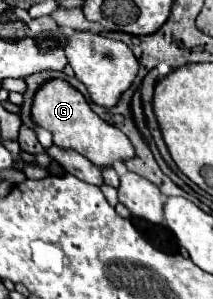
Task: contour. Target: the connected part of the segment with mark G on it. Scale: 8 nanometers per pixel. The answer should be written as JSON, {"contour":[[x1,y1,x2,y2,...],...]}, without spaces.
{"contour":[[49,80,35,94,31,116,35,124,47,128,53,134,53,144,63,150,75,150,89,158,97,168,113,166,115,162,127,162,135,156,135,148,129,138,115,126,101,120,87,104,85,96,77,92,65,80]]}

